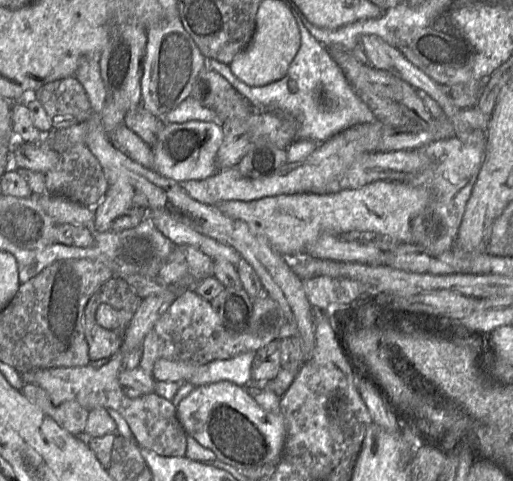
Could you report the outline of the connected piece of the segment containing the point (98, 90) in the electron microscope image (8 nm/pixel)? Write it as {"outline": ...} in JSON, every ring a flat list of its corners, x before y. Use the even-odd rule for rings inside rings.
{"outline":[[94,55,82,57,74,77,84,87,93,112,95,114,102,112,105,106,106,91,102,82,98,57]]}

